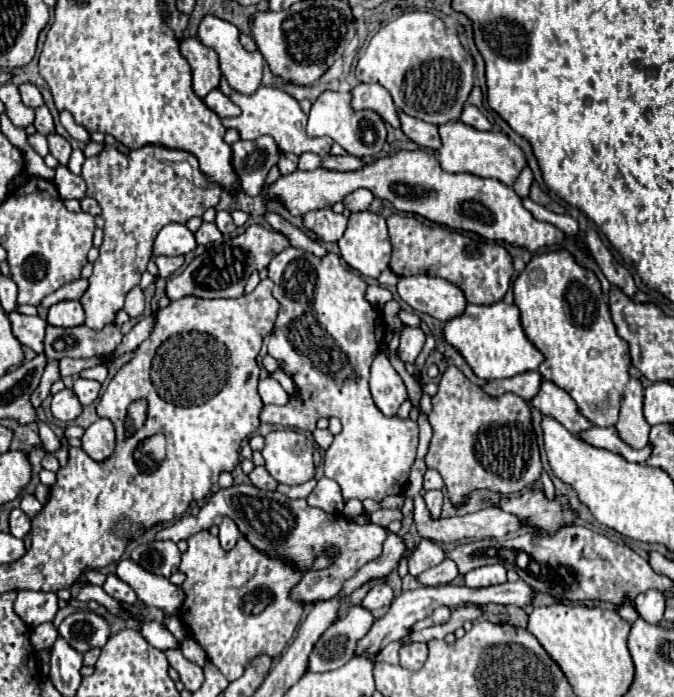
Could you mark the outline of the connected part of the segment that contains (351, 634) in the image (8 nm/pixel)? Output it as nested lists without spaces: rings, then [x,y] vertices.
[[[361,605],[351,607],[347,617],[333,623],[315,643],[307,661],[307,671],[323,673],[349,663],[355,657],[357,641],[369,633],[373,623],[375,617],[371,611]]]

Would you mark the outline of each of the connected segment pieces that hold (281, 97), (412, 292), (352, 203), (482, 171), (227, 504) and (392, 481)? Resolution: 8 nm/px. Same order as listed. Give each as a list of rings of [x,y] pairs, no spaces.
[[[261,85],[253,95],[243,95],[243,93],[233,93],[233,103],[239,105],[241,115],[239,117],[229,117],[223,119],[225,127],[235,127],[241,133],[241,139],[257,139],[259,135],[271,135],[279,149],[283,153],[293,153],[293,155],[301,155],[301,153],[317,153],[321,157],[327,157],[333,145],[333,139],[329,137],[315,137],[309,139],[305,133],[305,125],[307,125],[307,115],[301,111],[299,103],[295,97],[291,97],[289,93],[285,93],[283,89],[277,87],[265,87]]]
[[[429,275],[401,277],[397,283],[397,291],[407,305],[443,323],[463,315],[467,307],[463,291],[451,281],[439,277]]]
[[[357,189],[357,191],[353,191],[351,195],[345,197],[343,205],[345,205],[351,213],[355,213],[355,211],[367,211],[369,205],[371,205],[371,201],[373,201],[373,193],[371,193],[371,191]]]
[[[449,121],[439,127],[441,149],[437,151],[439,165],[449,173],[471,173],[477,177],[495,177],[505,185],[511,185],[521,169],[527,165],[523,151],[499,131],[477,131],[465,123]]]
[[[233,485],[229,489],[219,489],[217,493],[213,493],[209,497],[209,501],[201,507],[199,515],[187,515],[181,517],[179,521],[175,521],[173,525],[157,531],[155,539],[169,539],[173,543],[179,543],[181,539],[189,539],[191,535],[209,529],[211,525],[219,525],[223,517],[231,517],[239,531],[253,543],[253,547],[257,547],[259,551],[265,551],[273,557],[281,557],[281,559],[289,559],[293,561],[297,567],[305,567],[309,569],[313,559],[329,545],[337,545],[339,555],[335,557],[335,563],[327,569],[321,571],[307,571],[305,577],[301,579],[301,583],[297,587],[293,587],[293,597],[307,603],[317,603],[317,601],[325,601],[331,599],[333,595],[337,595],[337,591],[341,591],[341,583],[345,583],[345,579],[349,579],[349,575],[353,575],[353,571],[357,571],[357,567],[363,567],[365,563],[377,559],[377,555],[381,555],[381,545],[387,539],[387,531],[379,525],[367,523],[367,525],[357,525],[351,523],[351,519],[343,517],[343,515],[331,515],[325,513],[317,507],[309,507],[305,499],[287,499],[285,495],[281,495],[279,491],[261,491],[253,485]]]
[[[287,247],[285,251],[281,251],[281,253],[269,263],[269,279],[275,283],[275,287],[273,287],[273,297],[281,303],[281,307],[279,307],[279,315],[277,315],[275,327],[273,327],[273,331],[271,331],[271,335],[269,335],[267,349],[269,349],[269,355],[275,357],[275,359],[283,365],[283,371],[293,379],[297,393],[289,397],[289,403],[287,403],[285,407],[263,407],[263,411],[261,411],[261,421],[263,421],[263,423],[273,423],[273,425],[291,427],[291,429],[301,429],[301,431],[315,431],[317,419],[321,419],[321,417],[327,417],[327,419],[337,417],[337,419],[341,421],[341,425],[343,425],[343,431],[341,431],[339,435],[335,435],[331,447],[329,447],[327,453],[325,453],[325,461],[323,461],[323,463],[325,463],[325,477],[335,479],[335,481],[339,483],[339,487],[341,487],[341,491],[343,491],[343,501],[349,501],[349,499],[359,499],[359,501],[363,501],[363,499],[373,499],[373,501],[379,501],[379,503],[381,503],[387,495],[401,495],[401,493],[405,491],[405,485],[407,485],[407,479],[409,479],[409,469],[411,469],[411,465],[413,465],[413,461],[415,461],[419,429],[417,429],[417,423],[413,423],[411,419],[401,419],[401,417],[397,417],[397,415],[391,415],[391,417],[383,415],[383,413],[375,407],[373,397],[371,397],[371,393],[369,393],[369,367],[371,367],[373,357],[375,357],[377,351],[379,351],[379,337],[375,335],[375,331],[377,331],[377,323],[381,322],[379,313],[365,301],[365,287],[367,287],[367,283],[365,283],[357,273],[347,271],[347,269],[341,265],[341,261],[339,261],[337,255],[329,253],[327,257],[321,259],[321,257],[315,257],[315,255],[307,253],[307,251],[295,249],[295,247]]]

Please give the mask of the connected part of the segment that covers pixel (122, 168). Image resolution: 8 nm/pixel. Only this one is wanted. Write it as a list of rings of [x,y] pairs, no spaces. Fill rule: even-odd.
[[[105,147],[97,157],[87,157],[81,171],[87,183],[87,195],[101,207],[105,221],[105,239],[99,247],[99,257],[93,263],[93,275],[89,277],[89,289],[81,297],[85,309],[85,325],[93,331],[101,331],[105,325],[115,323],[117,311],[123,309],[123,299],[131,287],[139,285],[141,273],[153,255],[153,241],[167,223],[187,223],[191,217],[201,217],[209,207],[215,207],[221,197],[221,187],[209,183],[201,171],[197,159],[185,151],[169,151],[165,147],[141,147],[129,155],[119,153],[115,147]],[[179,163],[191,167],[189,177],[177,171]]]

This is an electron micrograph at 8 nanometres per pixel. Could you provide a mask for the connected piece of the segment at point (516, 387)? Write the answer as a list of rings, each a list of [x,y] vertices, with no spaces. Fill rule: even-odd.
[[[527,371],[521,375],[515,375],[513,379],[501,379],[501,381],[489,381],[483,389],[497,397],[503,393],[515,393],[519,397],[523,397],[525,401],[533,399],[539,393],[539,387],[543,383],[543,377],[539,371]]]

